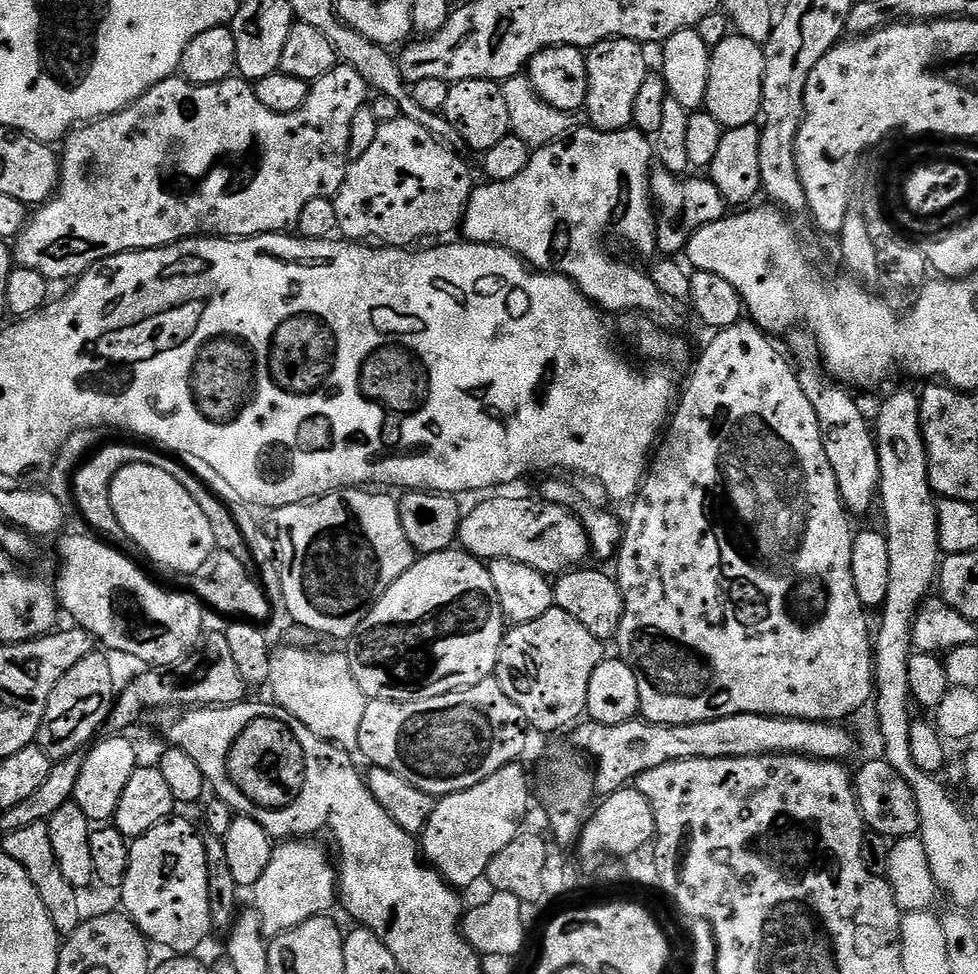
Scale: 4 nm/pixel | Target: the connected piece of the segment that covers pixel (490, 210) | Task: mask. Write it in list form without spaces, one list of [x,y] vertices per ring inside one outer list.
[[[595,126],[587,127],[577,127],[553,144],[535,149],[529,155],[528,165],[522,174],[509,180],[484,182],[481,188],[480,185],[473,187],[462,221],[463,239],[473,244],[498,244],[515,252],[533,269],[568,277],[580,289],[581,296],[605,313],[643,314],[669,330],[675,329],[675,324],[680,320],[676,313],[677,305],[660,293],[651,275],[647,271],[639,272],[632,264],[611,260],[604,249],[604,235],[611,224],[622,239],[632,244],[655,245],[656,218],[650,203],[648,181],[650,165],[654,160],[653,141],[632,126],[619,132],[603,132]]]

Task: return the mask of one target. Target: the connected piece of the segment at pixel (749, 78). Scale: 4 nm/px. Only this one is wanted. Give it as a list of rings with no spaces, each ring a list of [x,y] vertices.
[[[729,34],[716,48],[711,49],[710,82],[706,82],[706,98],[704,108],[725,129],[756,124],[760,116],[762,102],[762,82],[764,81],[764,50],[750,38],[737,34]]]

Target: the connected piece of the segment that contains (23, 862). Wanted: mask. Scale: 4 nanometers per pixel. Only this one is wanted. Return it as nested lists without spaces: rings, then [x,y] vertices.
[[[34,822],[28,826],[22,826],[13,832],[3,833],[4,848],[3,855],[14,858],[26,874],[30,874],[30,882],[38,890],[42,898],[42,906],[46,906],[46,914],[50,914],[50,922],[54,922],[57,932],[67,934],[78,930],[82,919],[80,913],[81,893],[70,882],[66,882],[66,877],[58,867],[58,858],[54,858],[54,846],[50,846],[50,830],[45,822]]]

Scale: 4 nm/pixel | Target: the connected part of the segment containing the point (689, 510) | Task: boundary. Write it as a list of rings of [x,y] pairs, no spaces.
[[[741,322],[741,323],[739,323],[739,324],[734,324],[734,325],[732,325],[732,326],[730,326],[730,327],[729,327],[729,328],[721,328],[721,329],[719,329],[719,331],[717,331],[717,332],[716,332],[716,333],[715,333],[715,335],[713,335],[713,336],[716,336],[716,337],[714,337],[714,338],[713,338],[713,340],[712,340],[712,341],[710,341],[710,342],[709,342],[709,344],[708,344],[708,345],[706,345],[706,346],[705,346],[705,348],[704,348],[704,353],[702,353],[702,354],[701,354],[701,356],[700,356],[700,357],[698,357],[698,358],[697,358],[697,360],[696,360],[696,365],[694,365],[694,366],[693,366],[693,368],[692,368],[692,377],[690,377],[690,378],[689,378],[689,380],[688,380],[688,389],[686,389],[686,390],[685,390],[685,392],[684,392],[684,393],[682,393],[682,394],[681,394],[681,396],[680,396],[680,393],[679,393],[679,396],[678,396],[678,403],[677,403],[677,404],[676,404],[676,405],[675,405],[675,408],[674,408],[674,411],[673,411],[673,412],[672,412],[672,413],[671,413],[671,416],[670,416],[670,423],[669,423],[669,424],[668,424],[668,425],[667,425],[667,428],[666,428],[666,431],[665,431],[665,432],[664,432],[664,433],[663,433],[663,436],[662,436],[662,439],[661,439],[661,440],[660,440],[660,441],[659,441],[659,444],[658,444],[658,447],[657,447],[657,448],[656,448],[656,449],[655,449],[655,452],[654,452],[654,455],[653,455],[653,456],[652,456],[652,457],[651,457],[651,460],[650,460],[650,471],[649,471],[649,472],[648,472],[648,473],[647,473],[647,475],[645,475],[645,478],[644,478],[644,483],[643,483],[643,484],[641,484],[641,485],[640,485],[640,490],[639,490],[639,492],[637,492],[637,493],[636,493],[636,495],[635,495],[635,497],[634,497],[634,499],[633,499],[633,500],[632,500],[632,501],[631,501],[631,504],[630,504],[630,507],[632,507],[632,509],[630,509],[630,510],[629,510],[629,512],[628,512],[628,520],[627,520],[627,516],[626,516],[626,523],[625,523],[625,524],[624,524],[624,525],[623,525],[623,528],[622,528],[622,539],[621,539],[621,541],[620,541],[620,546],[619,546],[619,549],[618,549],[618,555],[617,555],[617,556],[616,556],[616,557],[615,557],[615,560],[614,560],[614,565],[615,565],[615,564],[616,564],[616,572],[615,572],[615,571],[614,571],[614,579],[615,579],[615,582],[616,582],[616,584],[617,584],[617,586],[618,586],[618,587],[619,587],[619,588],[620,588],[620,592],[621,592],[621,594],[622,594],[622,596],[623,596],[623,597],[624,597],[624,611],[623,611],[623,613],[622,613],[622,614],[621,614],[621,618],[620,618],[620,622],[619,622],[619,624],[618,624],[618,629],[617,629],[617,632],[616,632],[616,634],[615,634],[615,637],[614,637],[614,642],[615,642],[615,644],[616,644],[616,643],[617,643],[617,644],[618,644],[618,650],[619,650],[619,652],[617,652],[617,653],[618,653],[618,654],[619,654],[619,657],[620,657],[620,658],[621,658],[621,659],[622,659],[622,660],[624,660],[624,661],[625,661],[625,662],[626,662],[626,663],[627,663],[627,664],[628,664],[628,665],[630,665],[630,666],[631,666],[631,669],[632,669],[632,670],[634,670],[634,672],[635,672],[635,678],[636,678],[636,679],[638,679],[638,698],[639,698],[639,699],[640,699],[640,716],[641,716],[641,717],[643,717],[643,719],[645,719],[645,720],[647,720],[647,721],[648,721],[648,723],[649,723],[649,724],[693,724],[693,723],[694,723],[694,722],[706,722],[706,721],[707,721],[707,720],[713,720],[713,719],[714,719],[714,718],[726,718],[726,717],[727,717],[727,716],[733,716],[733,715],[734,715],[734,714],[758,714],[758,715],[759,715],[759,716],[787,716],[787,717],[789,717],[789,718],[791,718],[791,719],[794,719],[794,720],[823,720],[823,721],[825,721],[825,722],[840,722],[840,721],[843,721],[843,719],[842,719],[842,718],[843,718],[843,716],[848,716],[848,715],[850,715],[850,714],[851,714],[851,712],[856,712],[856,711],[858,711],[858,710],[859,710],[859,708],[860,708],[860,707],[862,707],[862,706],[863,706],[863,704],[864,704],[864,703],[866,703],[866,702],[867,702],[867,700],[868,700],[868,703],[869,703],[869,701],[871,701],[871,700],[872,700],[872,699],[873,699],[873,696],[874,696],[874,636],[873,636],[873,633],[872,633],[872,632],[871,632],[871,631],[870,631],[870,628],[869,628],[869,632],[868,632],[868,616],[869,616],[869,613],[868,613],[868,612],[867,612],[867,611],[866,611],[866,609],[865,609],[865,606],[864,606],[864,603],[863,603],[863,602],[861,602],[861,601],[860,601],[860,599],[859,599],[859,598],[858,598],[858,590],[854,590],[854,574],[853,574],[853,573],[852,573],[852,538],[853,538],[853,535],[854,535],[854,528],[851,528],[851,526],[850,526],[850,525],[848,525],[848,520],[849,520],[849,521],[850,521],[850,516],[849,516],[849,513],[848,513],[848,512],[847,512],[847,511],[846,511],[846,509],[845,509],[845,507],[844,507],[844,501],[843,501],[843,500],[842,500],[842,498],[841,498],[841,496],[840,496],[840,491],[839,491],[839,490],[838,490],[838,482],[837,482],[837,478],[835,478],[835,477],[834,477],[834,466],[830,466],[830,458],[827,458],[827,456],[826,456],[826,446],[822,446],[822,430],[821,430],[821,429],[820,429],[820,427],[819,427],[819,426],[818,426],[818,414],[814,414],[814,406],[810,406],[810,402],[809,402],[809,400],[808,400],[808,399],[806,399],[806,394],[802,394],[802,393],[801,393],[801,392],[800,392],[800,391],[798,391],[798,390],[792,390],[792,392],[788,392],[788,360],[789,360],[789,357],[788,357],[788,356],[787,356],[787,355],[785,355],[785,356],[786,356],[786,357],[784,357],[784,356],[783,356],[783,354],[782,354],[782,353],[780,353],[780,352],[779,352],[779,350],[778,350],[778,349],[776,349],[776,348],[775,348],[775,346],[774,346],[774,345],[772,345],[772,344],[771,344],[771,342],[770,342],[770,341],[768,341],[768,340],[771,340],[771,339],[770,339],[770,336],[769,336],[769,333],[767,333],[767,332],[764,332],[764,331],[762,331],[762,330],[761,330],[761,329],[760,329],[760,328],[758,328],[758,327],[755,327],[755,326],[753,326],[753,325],[752,325],[752,324],[751,324],[751,323],[748,323],[748,322]]]

